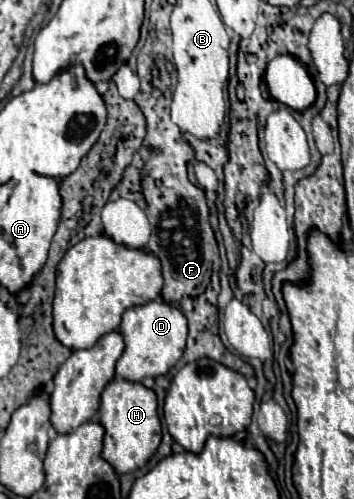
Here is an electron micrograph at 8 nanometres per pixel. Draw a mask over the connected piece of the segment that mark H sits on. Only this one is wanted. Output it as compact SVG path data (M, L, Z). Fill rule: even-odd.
M114 378L100 396L98 412L100 412L98 422L104 426L102 458L114 468L116 474L126 474L142 468L150 460L150 456L156 452L162 438L156 394L150 388L142 386L140 382Z

